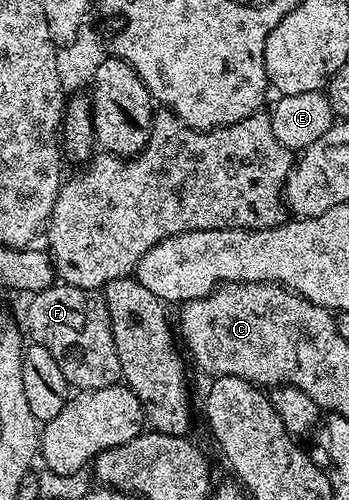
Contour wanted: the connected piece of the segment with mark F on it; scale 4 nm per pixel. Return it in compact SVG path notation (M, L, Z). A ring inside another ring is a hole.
M56 282L52 287L35 293L29 300L32 301L24 312L24 320L28 323L27 335L32 335L31 343L50 350L62 374L66 374L68 385L81 392L89 392L121 383L110 310L106 310L106 302L99 291Z

